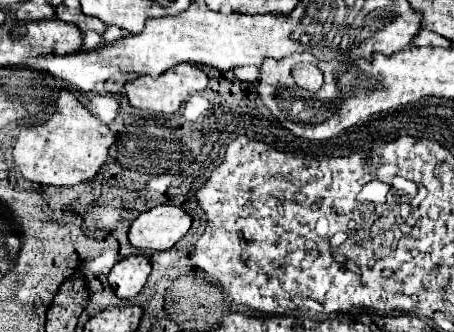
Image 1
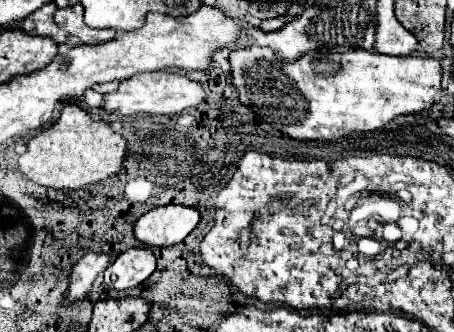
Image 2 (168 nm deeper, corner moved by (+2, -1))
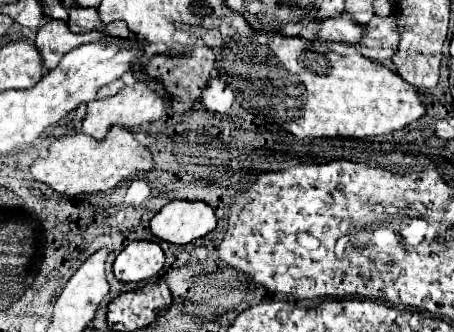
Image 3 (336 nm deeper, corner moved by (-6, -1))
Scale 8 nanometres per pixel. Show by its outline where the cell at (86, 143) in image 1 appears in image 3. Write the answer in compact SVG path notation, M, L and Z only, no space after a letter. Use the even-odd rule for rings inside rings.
M112 127L104 141L96 141L84 133L54 139L50 145L50 155L46 159L34 161L30 167L36 181L42 181L68 197L108 191L114 189L120 181L130 179L136 173L150 173L152 169L156 169L152 153L136 141L132 131L122 127Z

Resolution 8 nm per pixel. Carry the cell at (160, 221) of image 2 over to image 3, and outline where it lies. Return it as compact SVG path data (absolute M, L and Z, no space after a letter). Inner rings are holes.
M170 201L150 221L152 233L168 243L186 245L214 231L214 209L204 201Z

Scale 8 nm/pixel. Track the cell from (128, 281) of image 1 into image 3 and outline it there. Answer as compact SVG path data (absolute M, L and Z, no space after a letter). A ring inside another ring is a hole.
M132 241L114 261L114 275L124 283L150 279L164 267L164 253L158 243Z

